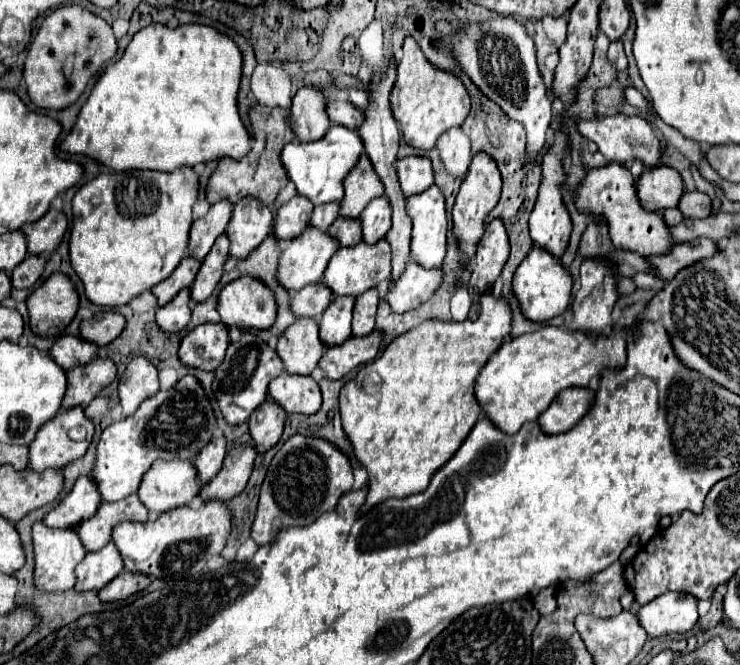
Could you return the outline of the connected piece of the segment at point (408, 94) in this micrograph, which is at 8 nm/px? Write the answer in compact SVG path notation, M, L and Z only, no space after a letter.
M407 36L403 44L401 60L397 62L397 80L391 90L393 116L401 122L403 138L407 140L407 144L421 150L435 148L443 132L463 124L469 112L469 104L471 104L471 98L461 78L455 76L453 72L433 66L425 58L419 44L411 36Z

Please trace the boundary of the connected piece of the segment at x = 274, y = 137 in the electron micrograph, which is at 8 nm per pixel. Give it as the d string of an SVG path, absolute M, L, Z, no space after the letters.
M253 106L251 108L251 124L253 124L253 144L247 156L233 160L233 158L221 158L217 164L217 170L211 174L207 184L207 200L209 204L215 204L223 198L229 198L233 204L243 196L255 196L263 200L263 204L271 206L279 190L289 182L289 176L281 162L281 150L285 144L289 144L295 138L293 128L289 122L289 110L283 108L267 108L267 106Z

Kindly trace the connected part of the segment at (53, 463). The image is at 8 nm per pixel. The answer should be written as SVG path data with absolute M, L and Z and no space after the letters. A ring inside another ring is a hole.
M81 406L69 408L59 412L55 420L49 420L39 430L39 436L31 442L31 458L29 468L33 470L47 470L47 468L63 468L71 460L81 458L93 438L93 422L85 416ZM73 426L85 426L87 438L85 440L71 440L69 430Z

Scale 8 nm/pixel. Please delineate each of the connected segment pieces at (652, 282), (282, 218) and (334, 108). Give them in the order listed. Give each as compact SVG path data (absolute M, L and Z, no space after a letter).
M639 274L639 276L635 276L633 280L635 280L635 284L637 284L639 288L643 288L643 290L651 290L651 288L661 290L661 288L665 286L661 280L657 280L657 278L651 276L651 274Z
M297 194L287 204L283 204L277 210L275 216L275 236L279 240L291 240L299 236L303 230L309 228L311 222L311 200L305 200L305 196Z
M327 100L327 114L333 124L343 124L355 132L365 120L363 110L355 108L351 102L341 102L341 100Z

